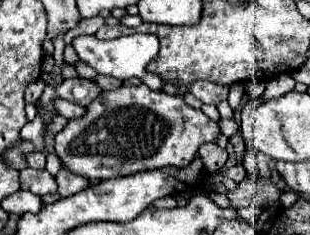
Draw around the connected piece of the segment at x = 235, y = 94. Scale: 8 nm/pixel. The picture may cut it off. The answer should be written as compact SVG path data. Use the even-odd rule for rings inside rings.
M233 83L231 85L231 89L229 89L229 105L233 107L233 109L237 109L239 107L239 103L241 103L241 99L243 99L243 95L245 95L245 87L243 87L243 83Z

